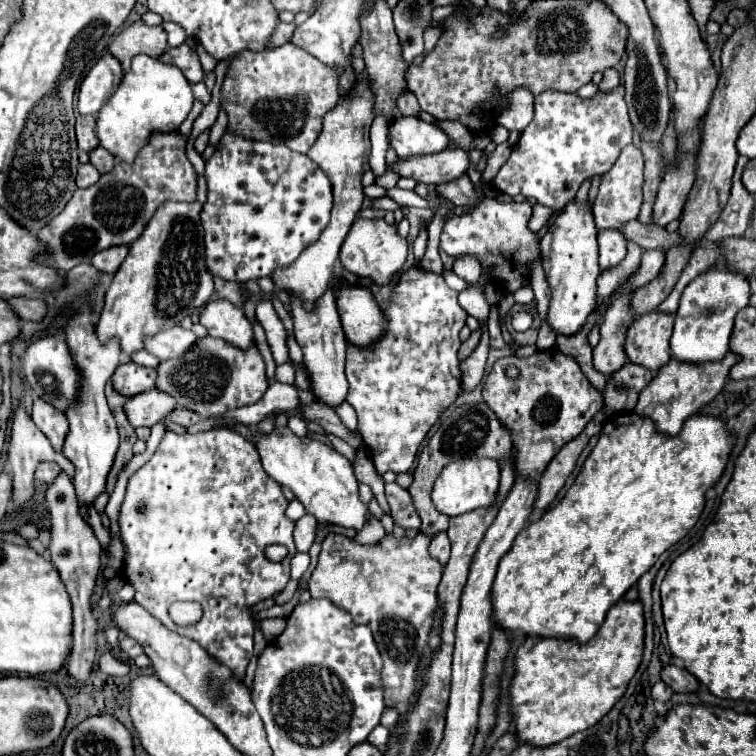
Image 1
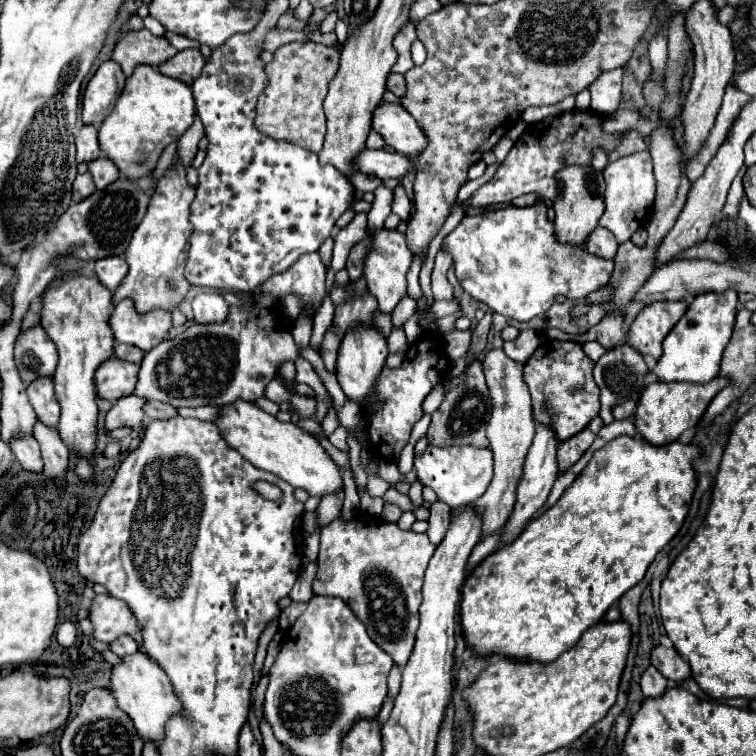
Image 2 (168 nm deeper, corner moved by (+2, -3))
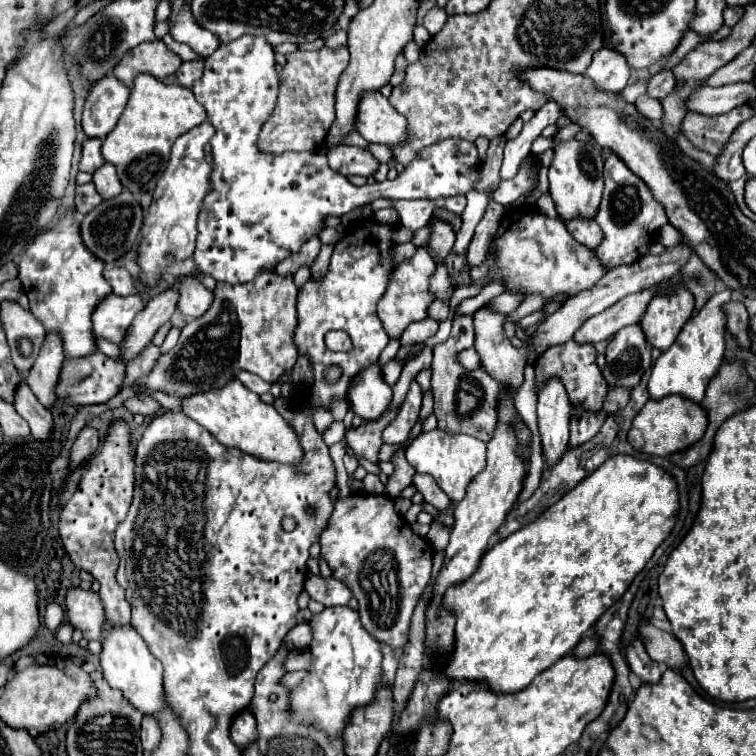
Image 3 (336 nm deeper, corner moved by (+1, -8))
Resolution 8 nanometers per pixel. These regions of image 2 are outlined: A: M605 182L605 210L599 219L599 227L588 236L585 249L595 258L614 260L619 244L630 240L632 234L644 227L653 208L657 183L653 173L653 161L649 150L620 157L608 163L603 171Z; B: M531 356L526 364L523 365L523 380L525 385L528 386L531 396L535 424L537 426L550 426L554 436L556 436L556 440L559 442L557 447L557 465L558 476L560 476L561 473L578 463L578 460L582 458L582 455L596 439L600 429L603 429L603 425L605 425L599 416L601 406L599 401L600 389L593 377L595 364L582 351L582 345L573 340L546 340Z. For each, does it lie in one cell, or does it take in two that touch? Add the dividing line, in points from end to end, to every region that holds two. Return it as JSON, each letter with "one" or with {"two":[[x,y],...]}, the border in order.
{"A":{"two":[[599,226],[604,226],[617,240],[618,244]]},"B":{"two":[[599,416],[596,416],[578,433],[559,443]]}}

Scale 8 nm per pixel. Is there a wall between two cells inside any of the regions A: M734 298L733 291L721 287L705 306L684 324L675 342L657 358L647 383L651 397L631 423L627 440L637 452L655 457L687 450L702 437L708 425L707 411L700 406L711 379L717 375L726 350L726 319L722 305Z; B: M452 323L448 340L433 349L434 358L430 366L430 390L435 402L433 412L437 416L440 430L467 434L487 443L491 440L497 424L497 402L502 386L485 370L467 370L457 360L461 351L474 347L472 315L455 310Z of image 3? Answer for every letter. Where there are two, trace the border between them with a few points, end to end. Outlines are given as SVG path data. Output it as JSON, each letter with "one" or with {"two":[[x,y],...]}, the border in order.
{"A":{"two":[[651,399],[660,399],[669,394],[678,394],[699,404]]},"B":"one"}

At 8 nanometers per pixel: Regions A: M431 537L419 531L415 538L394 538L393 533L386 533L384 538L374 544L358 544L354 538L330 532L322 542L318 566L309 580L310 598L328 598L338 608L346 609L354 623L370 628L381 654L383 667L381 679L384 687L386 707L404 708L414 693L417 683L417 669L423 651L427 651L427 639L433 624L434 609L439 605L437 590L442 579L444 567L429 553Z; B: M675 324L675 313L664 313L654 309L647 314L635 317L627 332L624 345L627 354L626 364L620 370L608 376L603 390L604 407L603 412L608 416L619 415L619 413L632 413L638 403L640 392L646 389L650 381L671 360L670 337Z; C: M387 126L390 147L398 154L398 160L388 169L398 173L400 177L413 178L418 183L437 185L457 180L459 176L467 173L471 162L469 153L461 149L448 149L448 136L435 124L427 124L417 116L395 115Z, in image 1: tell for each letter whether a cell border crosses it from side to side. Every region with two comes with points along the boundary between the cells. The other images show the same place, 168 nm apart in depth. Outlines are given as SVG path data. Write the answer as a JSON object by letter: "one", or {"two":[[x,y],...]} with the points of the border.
{"A":"one","B":{"two":[[627,361],[629,360],[648,367],[654,373]]},"C":{"two":[[446,148],[433,153],[407,155],[405,157],[398,156]]}}

